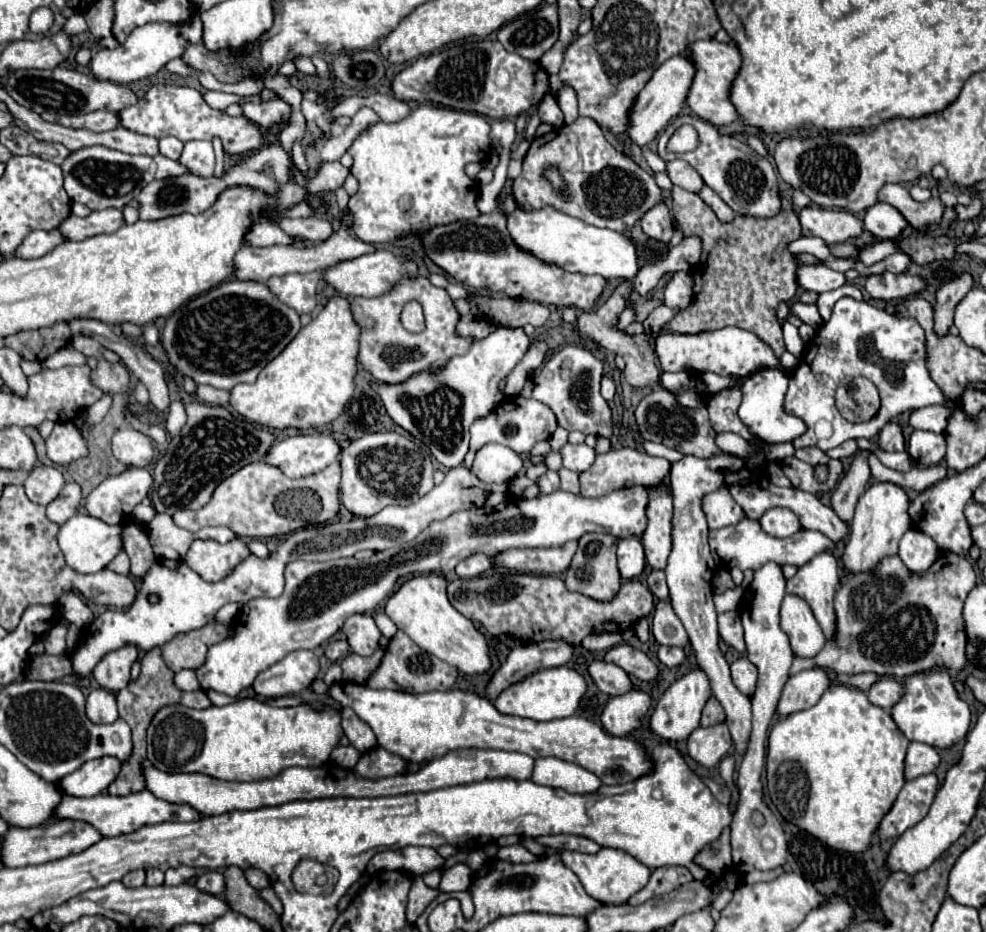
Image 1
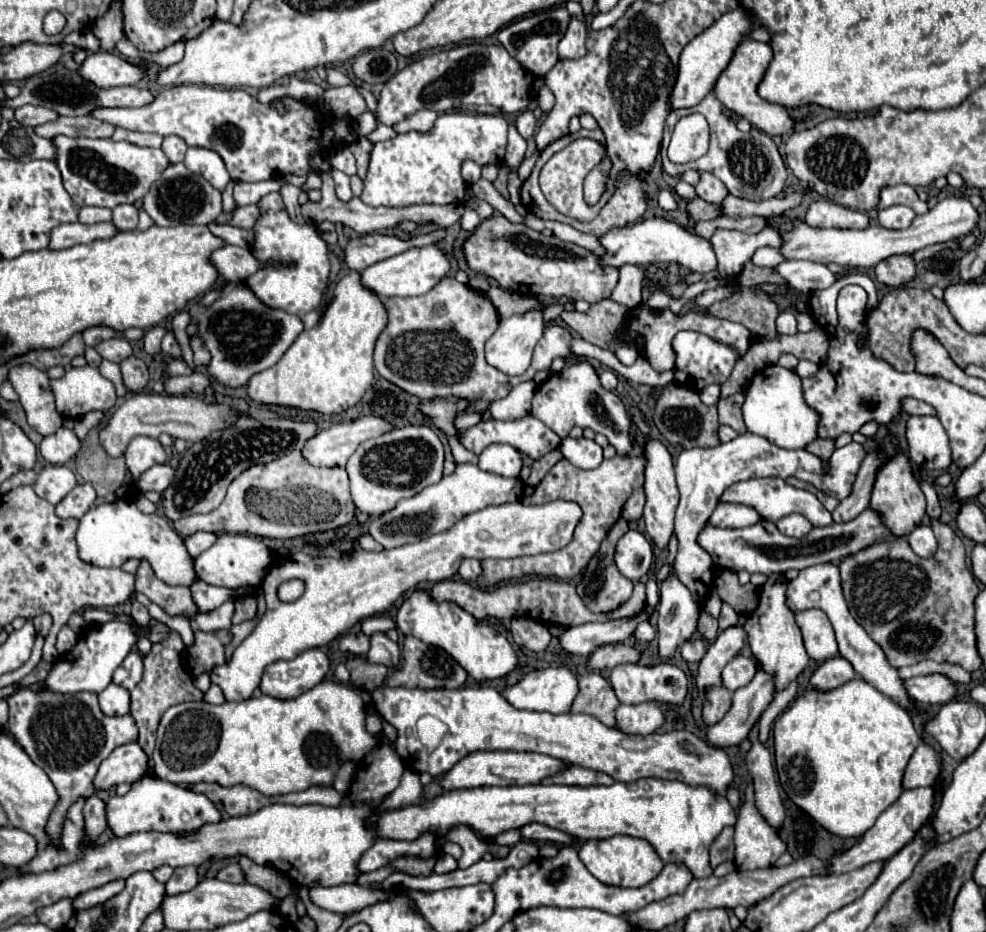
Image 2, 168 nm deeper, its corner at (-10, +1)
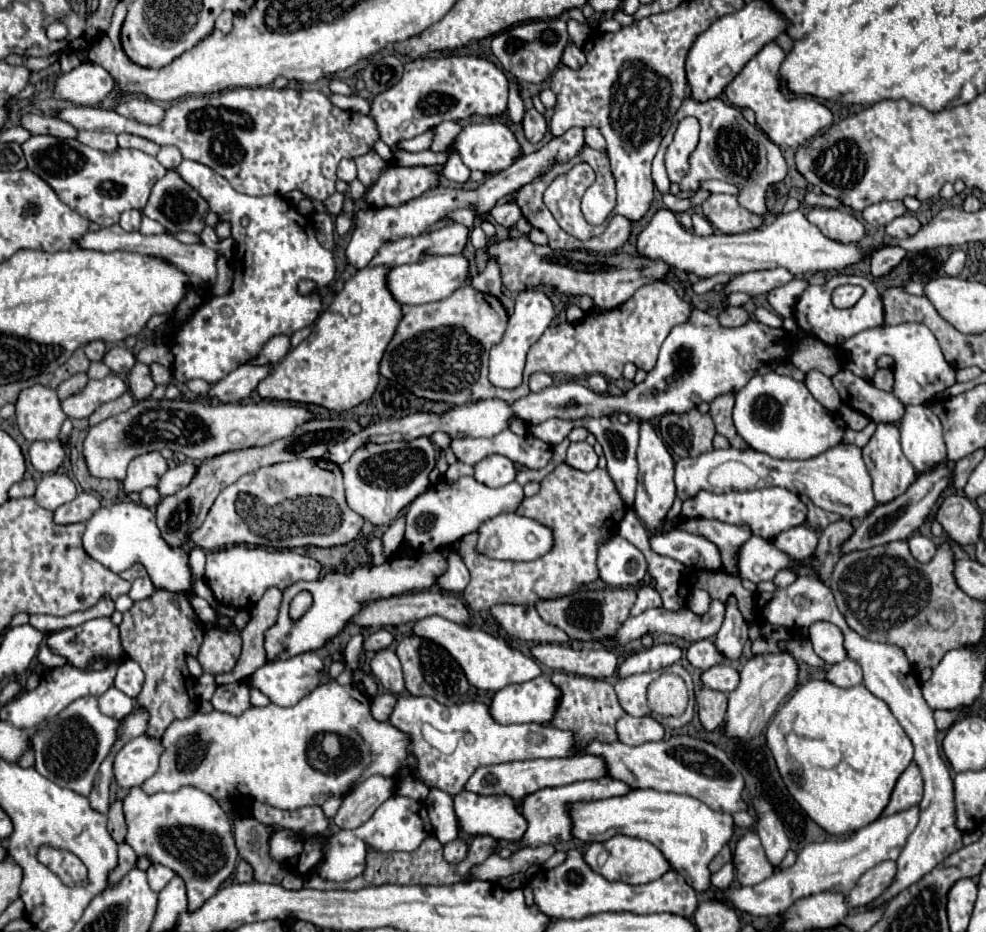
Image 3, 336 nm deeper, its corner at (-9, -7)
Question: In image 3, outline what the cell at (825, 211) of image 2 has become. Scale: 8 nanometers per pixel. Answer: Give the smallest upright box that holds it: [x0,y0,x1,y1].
[808,206,864,244]

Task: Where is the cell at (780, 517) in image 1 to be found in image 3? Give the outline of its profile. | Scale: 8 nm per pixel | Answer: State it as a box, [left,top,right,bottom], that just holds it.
[774,526,818,560]

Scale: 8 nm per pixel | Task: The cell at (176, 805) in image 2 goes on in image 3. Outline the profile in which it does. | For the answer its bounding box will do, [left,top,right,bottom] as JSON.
[124,786,238,910]

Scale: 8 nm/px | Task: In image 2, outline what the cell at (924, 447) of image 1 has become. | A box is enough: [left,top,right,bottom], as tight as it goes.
[907,416,951,470]

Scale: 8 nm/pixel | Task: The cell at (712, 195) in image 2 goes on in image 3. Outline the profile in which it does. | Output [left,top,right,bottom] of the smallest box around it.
[702,194,764,234]

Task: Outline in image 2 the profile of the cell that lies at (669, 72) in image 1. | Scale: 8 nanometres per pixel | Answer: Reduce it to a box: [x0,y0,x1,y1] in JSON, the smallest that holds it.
[669,8,753,110]

